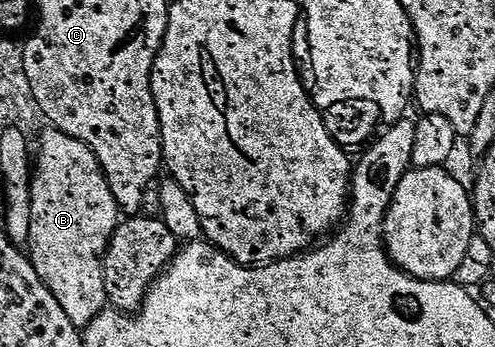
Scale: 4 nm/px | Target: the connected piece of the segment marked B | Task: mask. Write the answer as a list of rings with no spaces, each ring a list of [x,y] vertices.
[[[47,127],[38,145],[30,191],[27,254],[74,326],[84,329],[108,304],[103,256],[121,219],[99,160],[87,144]]]

